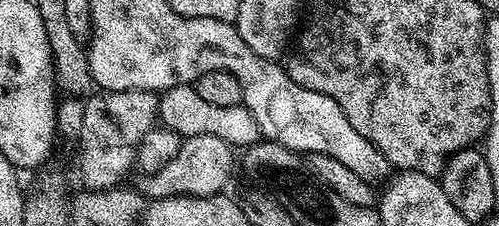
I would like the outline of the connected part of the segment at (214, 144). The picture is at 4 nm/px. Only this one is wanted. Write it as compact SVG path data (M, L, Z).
M212 134L187 136L180 146L180 154L159 172L143 175L140 188L155 200L163 200L165 196L217 196L225 189L222 187L229 182L233 168L236 168L236 152L224 138L212 138Z

